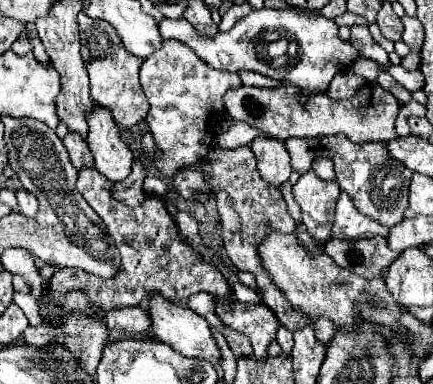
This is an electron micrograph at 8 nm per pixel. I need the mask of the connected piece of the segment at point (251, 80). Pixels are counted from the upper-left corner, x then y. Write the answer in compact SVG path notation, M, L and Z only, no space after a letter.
M240 71L238 75L240 75L240 79L242 79L242 85L268 87L268 89L280 87L278 81L274 81L274 79L270 79L270 77L264 77L264 75L258 75L258 73L254 73L254 71Z

